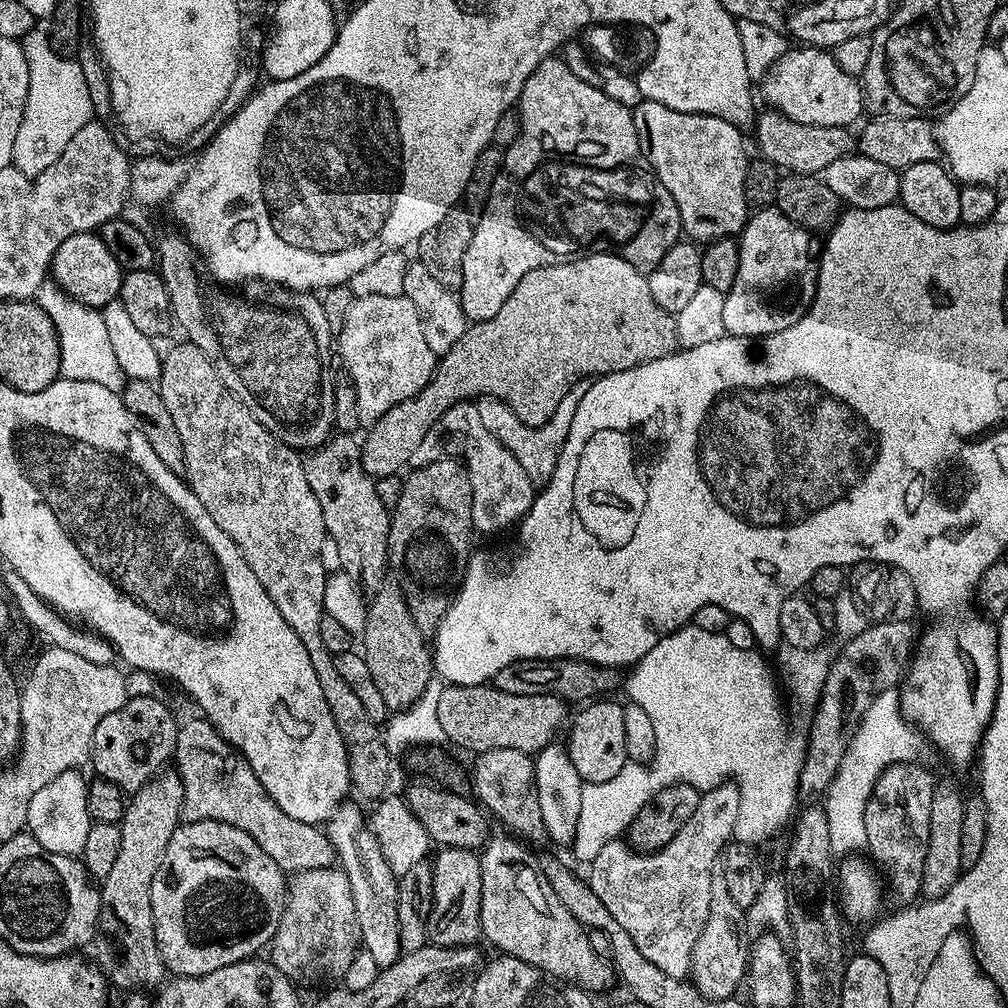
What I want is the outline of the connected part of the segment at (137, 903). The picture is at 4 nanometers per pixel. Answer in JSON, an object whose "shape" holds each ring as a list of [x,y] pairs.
{"shape":[[[175,770],[161,771],[146,786],[133,793],[127,801],[124,816],[120,819],[120,833],[122,834],[122,850],[118,850],[118,859],[115,860],[110,874],[99,885],[100,889],[100,923],[99,935],[105,936],[112,943],[108,952],[108,961],[102,964],[102,971],[113,985],[123,990],[149,990],[163,985],[166,980],[164,959],[160,956],[158,942],[154,934],[154,914],[150,910],[150,886],[154,882],[154,874],[160,868],[162,858],[166,854],[166,846],[170,842],[170,834],[179,828],[182,823],[182,782],[180,773]]]}

